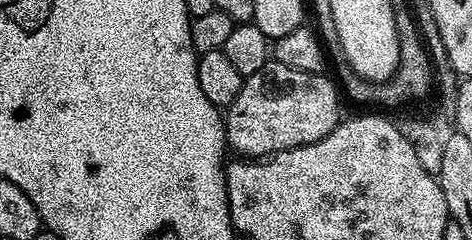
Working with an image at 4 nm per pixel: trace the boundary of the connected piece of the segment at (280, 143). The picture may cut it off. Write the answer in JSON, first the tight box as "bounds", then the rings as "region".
{"bounds":[225,60,340,160],"region":[[[271,60],[264,68],[260,68],[260,72],[249,75],[243,81],[240,96],[236,96],[236,100],[225,111],[226,141],[229,149],[238,153],[235,155],[261,160],[281,150],[312,144],[337,128],[340,121],[338,98],[340,99],[340,90],[333,77],[300,72],[300,68],[288,68],[288,64]]]}

